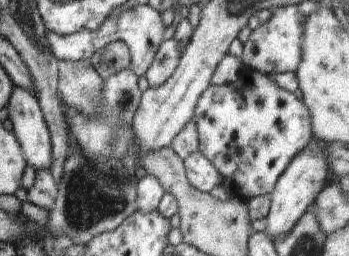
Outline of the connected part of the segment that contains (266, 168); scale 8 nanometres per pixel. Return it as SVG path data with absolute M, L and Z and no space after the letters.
M244 65L232 83L221 86L210 84L206 88L196 103L193 119L196 121L200 141L198 151L226 179L232 194L246 200L272 193L278 177L284 173L290 161L314 138L310 111L303 100L298 99L294 92L288 93L276 85L270 74L260 73Z

